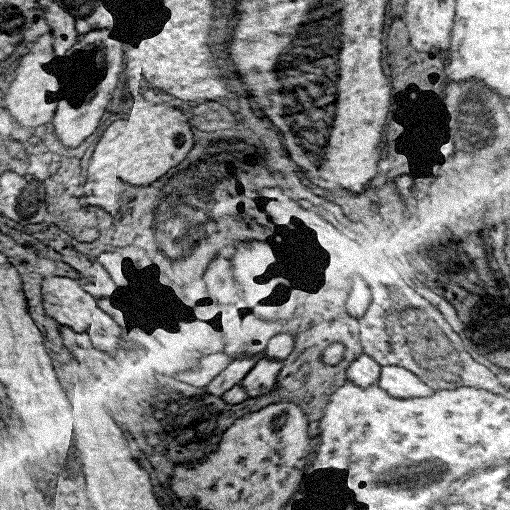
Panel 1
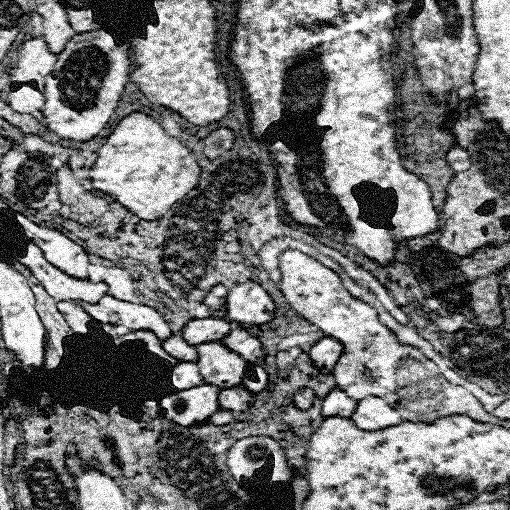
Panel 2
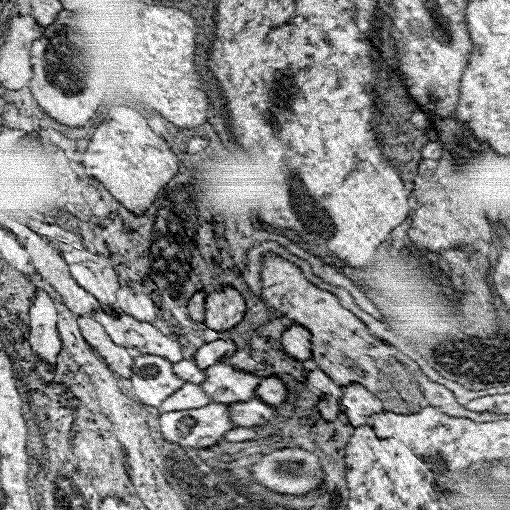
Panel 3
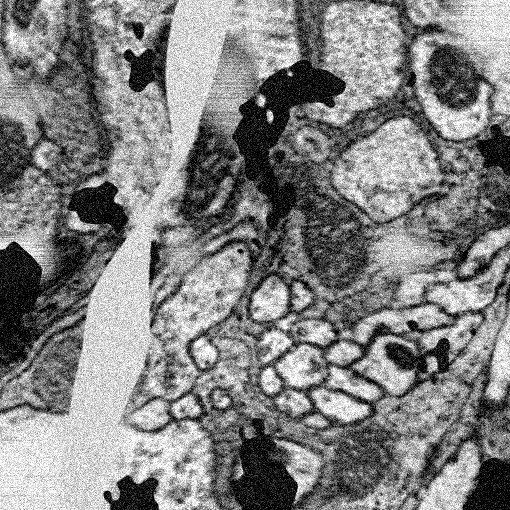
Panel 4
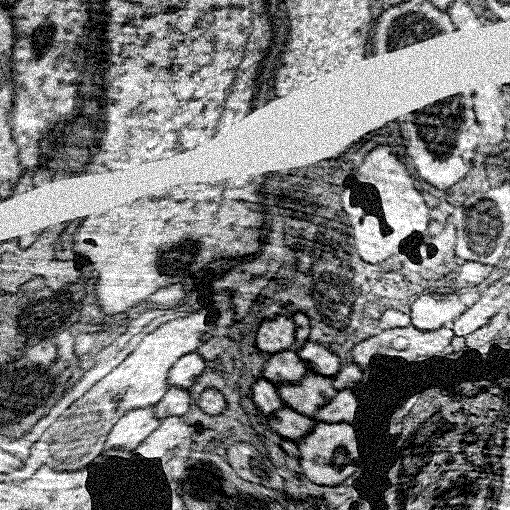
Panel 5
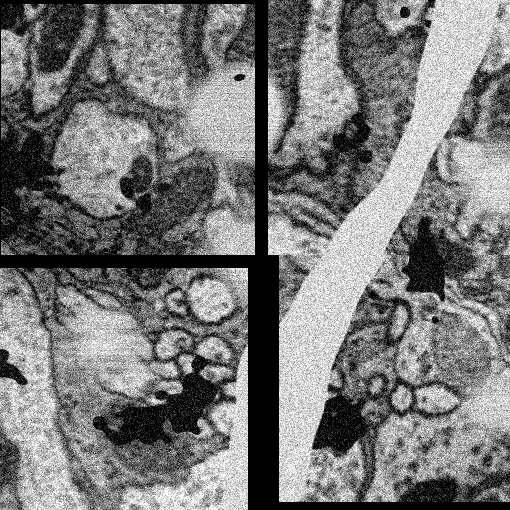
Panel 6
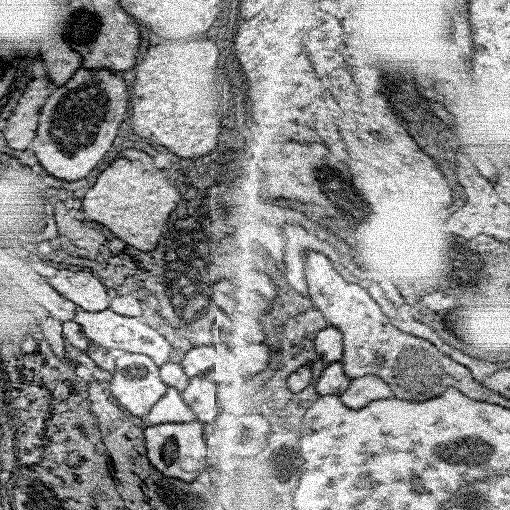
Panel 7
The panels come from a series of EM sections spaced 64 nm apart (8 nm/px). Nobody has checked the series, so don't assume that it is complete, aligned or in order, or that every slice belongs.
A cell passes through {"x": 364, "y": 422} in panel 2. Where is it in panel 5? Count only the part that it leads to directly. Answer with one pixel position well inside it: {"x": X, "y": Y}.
{"x": 133, "y": 428}

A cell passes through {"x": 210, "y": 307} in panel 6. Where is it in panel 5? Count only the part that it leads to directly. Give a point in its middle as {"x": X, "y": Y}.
{"x": 271, "y": 336}

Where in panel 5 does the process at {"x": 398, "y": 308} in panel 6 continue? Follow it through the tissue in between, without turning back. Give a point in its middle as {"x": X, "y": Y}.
{"x": 188, "y": 367}

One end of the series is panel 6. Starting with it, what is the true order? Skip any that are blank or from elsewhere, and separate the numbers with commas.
6, 1, 4, 2, 3, 7, 5

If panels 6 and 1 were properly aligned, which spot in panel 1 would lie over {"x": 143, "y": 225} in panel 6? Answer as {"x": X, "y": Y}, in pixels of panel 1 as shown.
{"x": 187, "y": 180}

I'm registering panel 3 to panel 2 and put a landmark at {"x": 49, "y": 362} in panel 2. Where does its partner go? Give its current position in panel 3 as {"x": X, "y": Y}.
{"x": 70, "y": 376}

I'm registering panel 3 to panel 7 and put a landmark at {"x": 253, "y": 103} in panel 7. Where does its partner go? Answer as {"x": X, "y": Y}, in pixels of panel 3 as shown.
{"x": 233, "y": 119}

